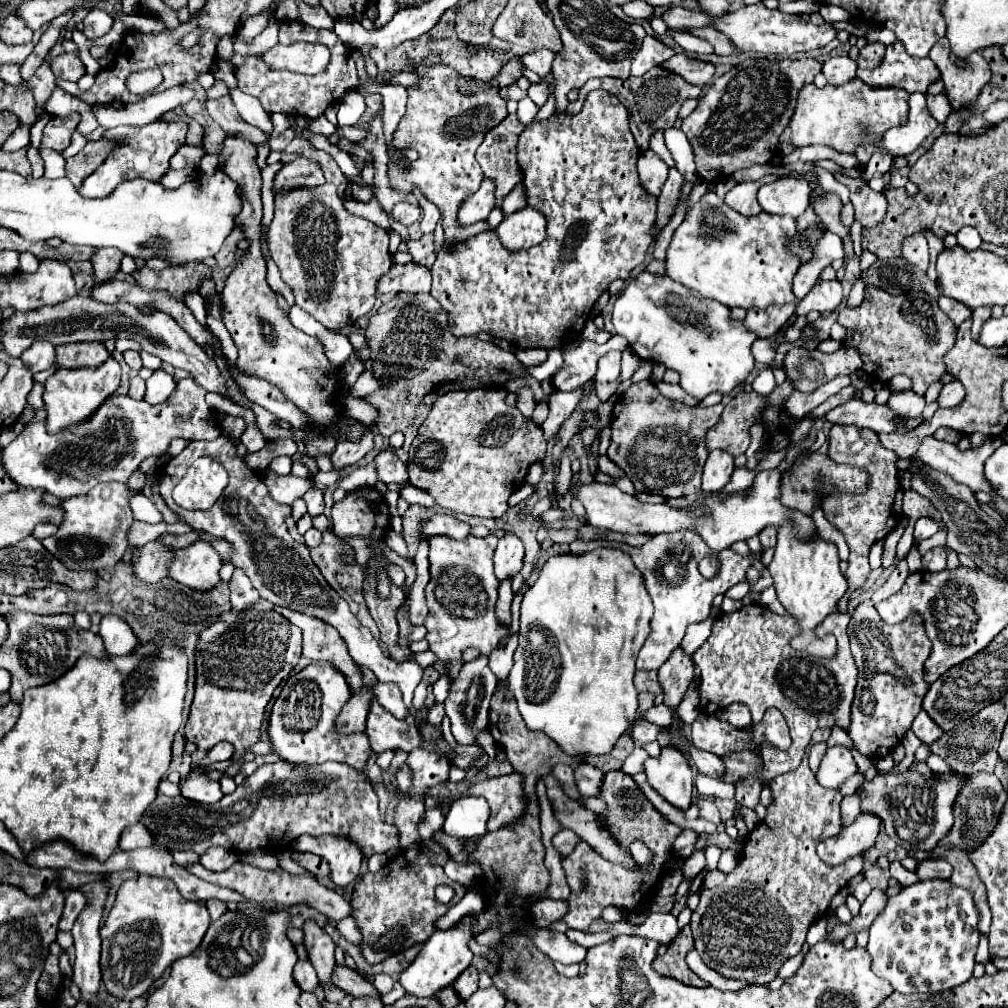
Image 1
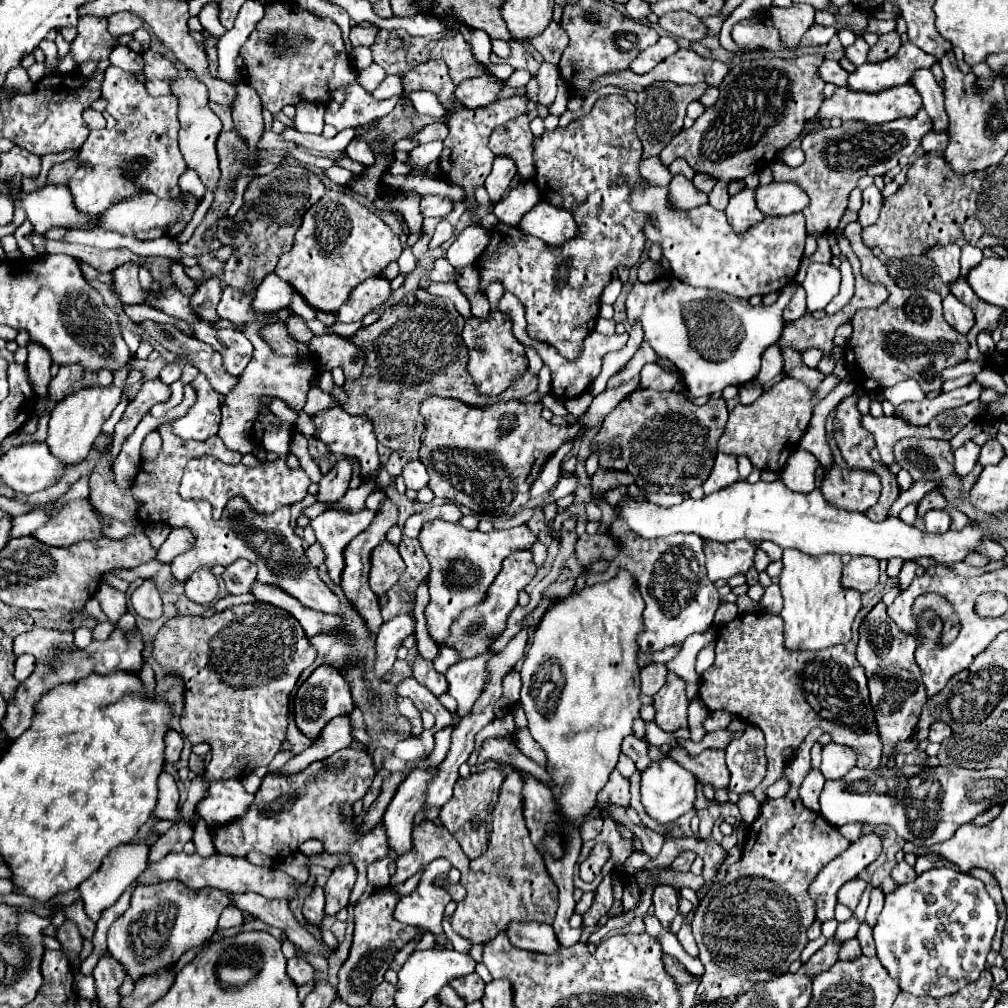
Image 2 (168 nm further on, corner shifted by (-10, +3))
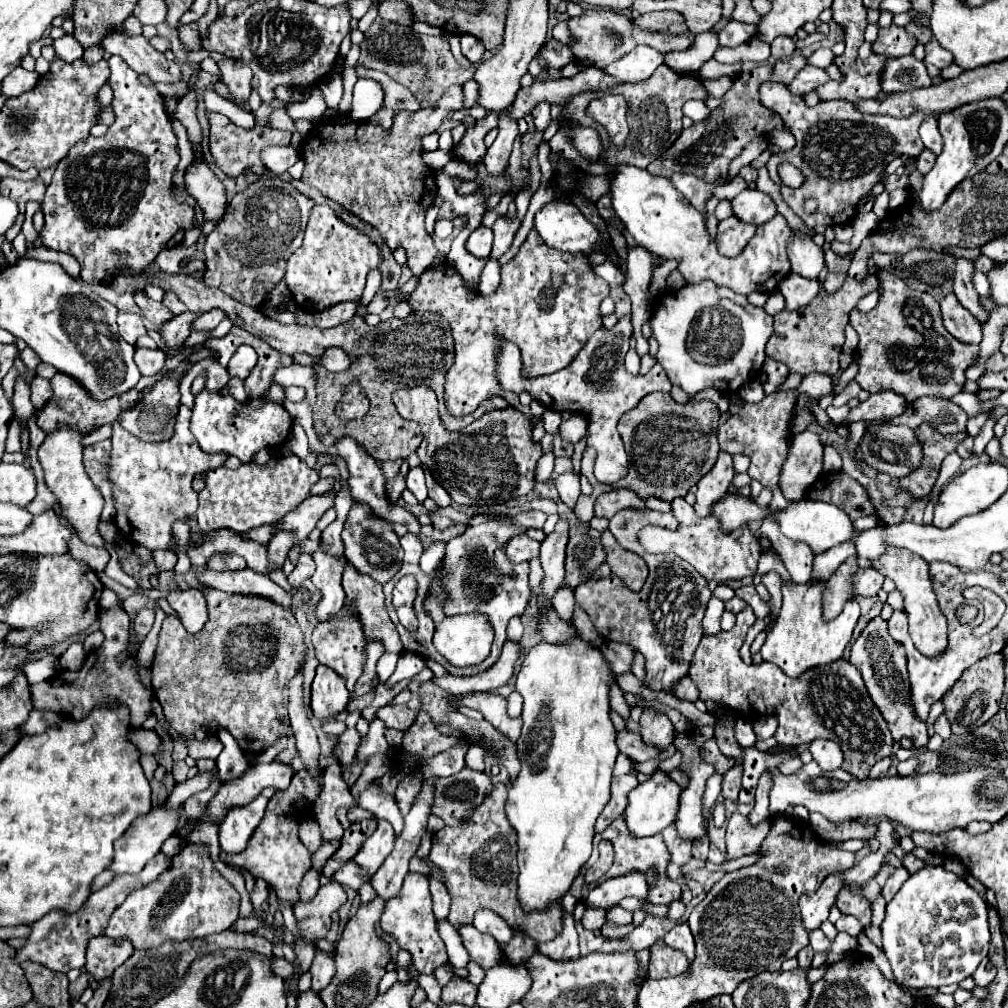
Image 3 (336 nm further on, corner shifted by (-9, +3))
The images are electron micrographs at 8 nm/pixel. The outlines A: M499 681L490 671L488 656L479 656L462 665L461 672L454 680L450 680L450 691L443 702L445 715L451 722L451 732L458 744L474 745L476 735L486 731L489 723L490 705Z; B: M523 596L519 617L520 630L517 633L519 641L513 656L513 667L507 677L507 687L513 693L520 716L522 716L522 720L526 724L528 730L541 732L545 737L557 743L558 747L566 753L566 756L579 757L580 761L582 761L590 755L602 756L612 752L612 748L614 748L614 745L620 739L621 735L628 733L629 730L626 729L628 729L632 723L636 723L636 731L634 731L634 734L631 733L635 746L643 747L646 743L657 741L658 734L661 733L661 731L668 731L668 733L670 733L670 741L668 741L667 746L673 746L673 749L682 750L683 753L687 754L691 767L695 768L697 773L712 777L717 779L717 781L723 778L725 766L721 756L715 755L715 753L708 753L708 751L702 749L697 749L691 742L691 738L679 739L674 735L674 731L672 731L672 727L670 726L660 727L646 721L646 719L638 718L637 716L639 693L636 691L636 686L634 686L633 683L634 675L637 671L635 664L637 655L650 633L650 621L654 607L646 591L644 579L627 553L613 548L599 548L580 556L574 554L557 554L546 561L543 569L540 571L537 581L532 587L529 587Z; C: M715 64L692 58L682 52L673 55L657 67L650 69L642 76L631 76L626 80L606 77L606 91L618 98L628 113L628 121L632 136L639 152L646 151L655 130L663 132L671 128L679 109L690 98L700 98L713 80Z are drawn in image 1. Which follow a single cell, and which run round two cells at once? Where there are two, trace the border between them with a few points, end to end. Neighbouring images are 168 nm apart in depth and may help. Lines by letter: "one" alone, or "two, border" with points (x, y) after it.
A: one
B: one
C: two, border (658, 67), (677, 73), (684, 80), (703, 89)

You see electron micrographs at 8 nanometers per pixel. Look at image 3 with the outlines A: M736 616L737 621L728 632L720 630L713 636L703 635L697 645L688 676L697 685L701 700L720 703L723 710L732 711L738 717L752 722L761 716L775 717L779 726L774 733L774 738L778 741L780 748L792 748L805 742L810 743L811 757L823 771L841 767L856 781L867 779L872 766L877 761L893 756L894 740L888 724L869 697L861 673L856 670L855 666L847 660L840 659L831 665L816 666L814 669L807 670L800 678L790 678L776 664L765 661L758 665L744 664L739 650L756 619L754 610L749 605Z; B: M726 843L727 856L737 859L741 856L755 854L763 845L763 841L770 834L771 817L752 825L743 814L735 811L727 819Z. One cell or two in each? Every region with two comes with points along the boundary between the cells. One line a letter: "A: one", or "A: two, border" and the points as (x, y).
A: two, border (809, 742), (815, 738), (833, 740), (842, 752), (841, 766)
B: one

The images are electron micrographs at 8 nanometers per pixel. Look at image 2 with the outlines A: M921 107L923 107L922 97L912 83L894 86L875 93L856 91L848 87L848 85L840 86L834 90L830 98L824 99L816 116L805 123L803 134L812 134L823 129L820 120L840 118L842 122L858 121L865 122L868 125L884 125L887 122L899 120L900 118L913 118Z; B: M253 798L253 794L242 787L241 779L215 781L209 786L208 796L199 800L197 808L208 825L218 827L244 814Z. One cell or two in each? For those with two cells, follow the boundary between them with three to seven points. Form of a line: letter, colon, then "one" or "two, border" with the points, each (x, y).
A: one
B: one

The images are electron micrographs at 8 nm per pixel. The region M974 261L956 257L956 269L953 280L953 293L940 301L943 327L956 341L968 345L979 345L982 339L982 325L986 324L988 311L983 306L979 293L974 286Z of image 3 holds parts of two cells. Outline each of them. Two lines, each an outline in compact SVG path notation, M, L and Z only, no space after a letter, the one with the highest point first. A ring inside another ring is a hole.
M956 257L956 269L953 280L953 293L963 308L971 312L972 317L984 325L988 319L988 311L983 306L979 293L974 286L974 261Z
M954 293L947 294L940 301L943 327L956 341L968 345L979 345L982 339L982 325L963 308Z

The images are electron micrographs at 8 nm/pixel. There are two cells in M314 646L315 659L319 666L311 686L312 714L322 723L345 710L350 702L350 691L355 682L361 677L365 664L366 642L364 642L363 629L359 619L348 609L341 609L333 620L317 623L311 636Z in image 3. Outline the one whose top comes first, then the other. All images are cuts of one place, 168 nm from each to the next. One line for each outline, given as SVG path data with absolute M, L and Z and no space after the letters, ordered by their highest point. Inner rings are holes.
M341 609L333 620L317 623L317 627L312 632L311 643L318 663L335 670L336 674L344 678L347 690L352 691L356 680L361 677L366 660L364 653L366 642L356 615L348 609Z
M319 664L311 686L312 714L322 723L345 710L350 702L350 691L343 677L335 670Z

